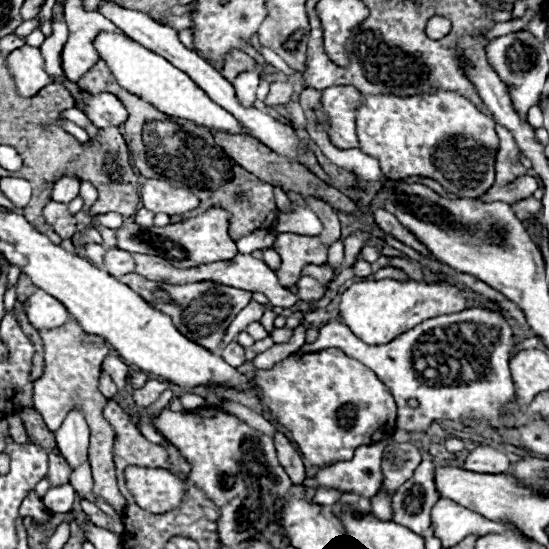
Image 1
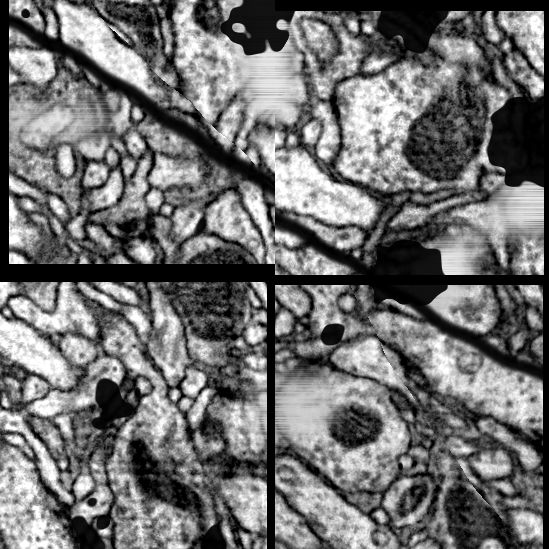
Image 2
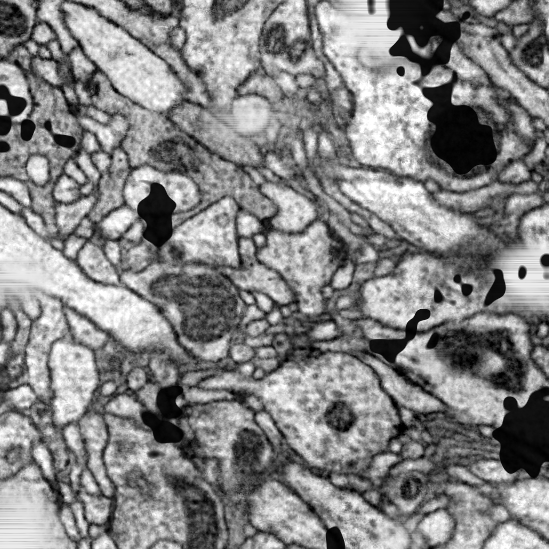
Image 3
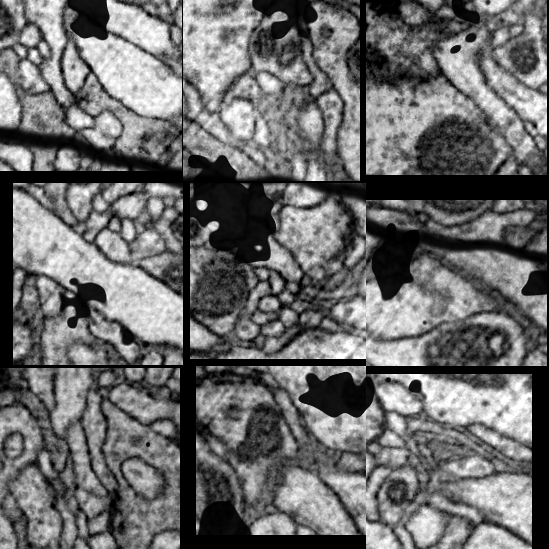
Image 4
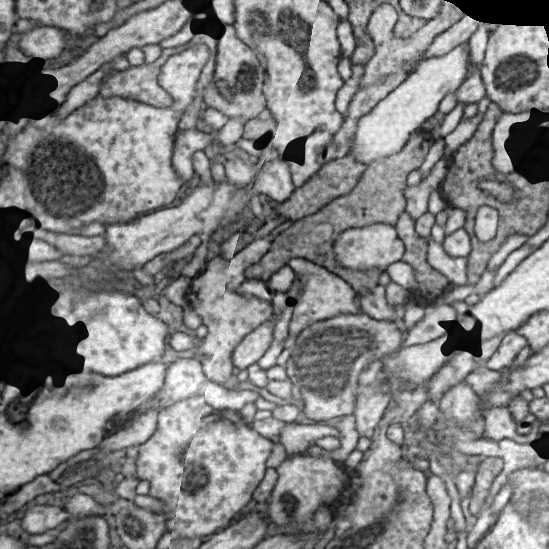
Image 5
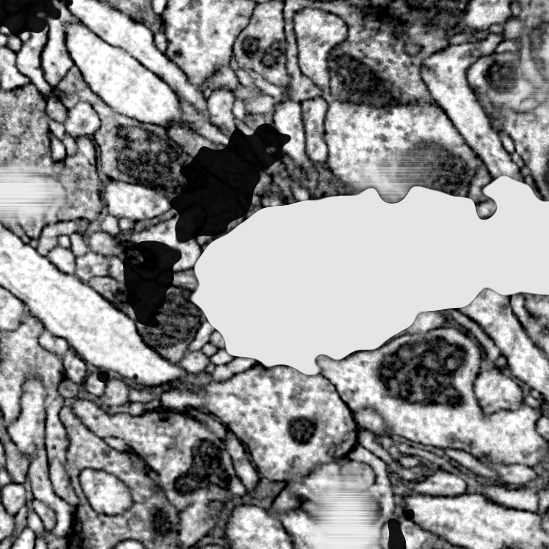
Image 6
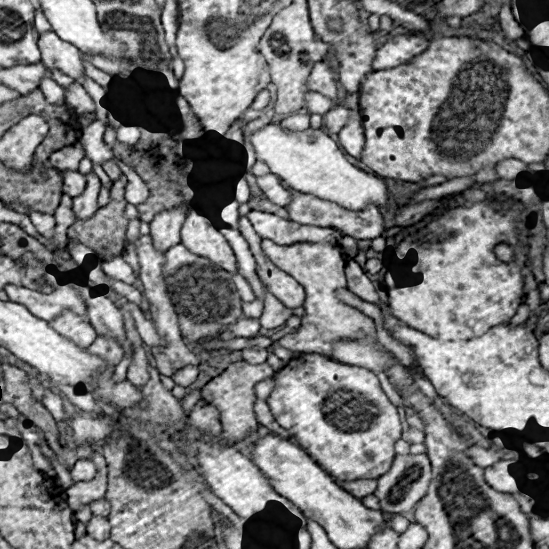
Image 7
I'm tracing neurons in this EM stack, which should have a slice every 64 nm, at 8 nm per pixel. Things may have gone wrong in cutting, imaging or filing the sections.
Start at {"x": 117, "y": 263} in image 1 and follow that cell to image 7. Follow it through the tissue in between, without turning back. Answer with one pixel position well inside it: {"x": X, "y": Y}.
{"x": 165, "y": 230}

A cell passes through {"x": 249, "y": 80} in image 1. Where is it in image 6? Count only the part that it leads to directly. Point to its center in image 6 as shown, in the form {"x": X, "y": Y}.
{"x": 220, "y": 105}

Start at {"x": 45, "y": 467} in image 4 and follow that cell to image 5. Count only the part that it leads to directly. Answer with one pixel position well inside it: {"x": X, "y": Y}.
{"x": 500, "y": 500}

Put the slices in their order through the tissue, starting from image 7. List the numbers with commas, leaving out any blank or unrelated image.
7, 2, 5, 3, 4, 6, 1

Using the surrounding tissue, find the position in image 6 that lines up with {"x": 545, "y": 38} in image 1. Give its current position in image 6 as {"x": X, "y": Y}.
{"x": 522, "y": 62}

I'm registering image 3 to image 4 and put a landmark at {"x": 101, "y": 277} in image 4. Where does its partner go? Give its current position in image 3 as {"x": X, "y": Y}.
{"x": 86, "y": 290}

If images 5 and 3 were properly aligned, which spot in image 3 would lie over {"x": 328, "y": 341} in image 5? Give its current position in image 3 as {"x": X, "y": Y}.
{"x": 200, "y": 282}

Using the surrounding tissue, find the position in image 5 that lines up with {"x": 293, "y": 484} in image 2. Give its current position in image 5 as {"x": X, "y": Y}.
{"x": 249, "y": 532}

